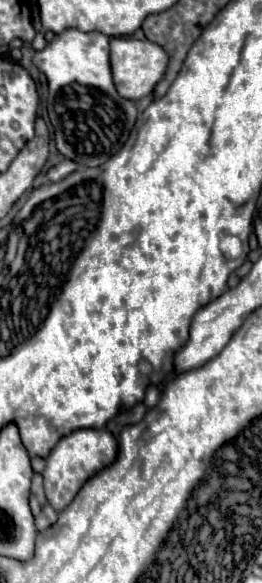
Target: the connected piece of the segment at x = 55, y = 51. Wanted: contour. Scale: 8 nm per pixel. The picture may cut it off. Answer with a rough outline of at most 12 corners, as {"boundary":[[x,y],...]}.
{"boundary":[[100,32],[34,54],[56,148],[84,166],[126,142],[138,110]]}

